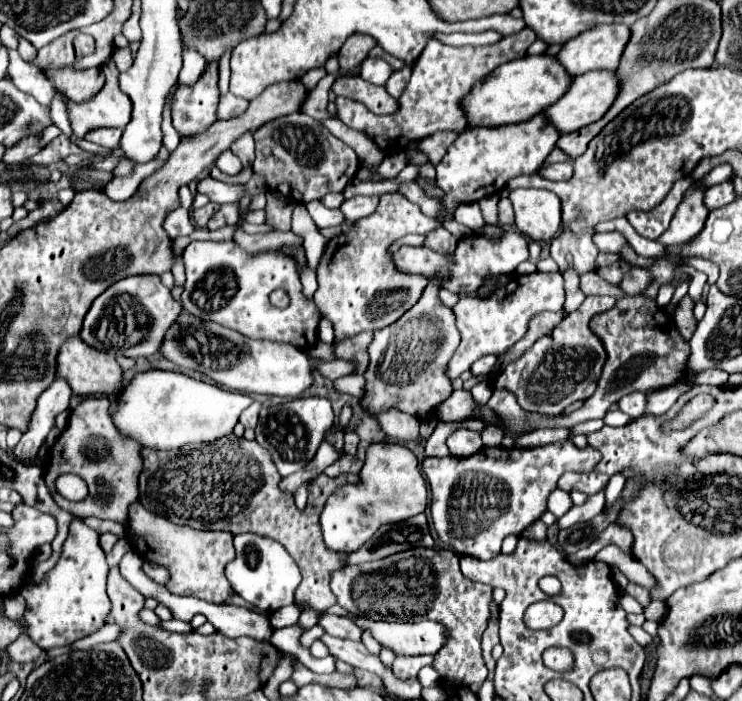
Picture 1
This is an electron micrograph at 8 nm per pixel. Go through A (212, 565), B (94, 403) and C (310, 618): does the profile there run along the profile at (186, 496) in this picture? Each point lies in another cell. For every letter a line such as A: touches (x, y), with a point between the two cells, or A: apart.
A: touches (181, 524)
B: touches (140, 473)
C: touches (313, 608)

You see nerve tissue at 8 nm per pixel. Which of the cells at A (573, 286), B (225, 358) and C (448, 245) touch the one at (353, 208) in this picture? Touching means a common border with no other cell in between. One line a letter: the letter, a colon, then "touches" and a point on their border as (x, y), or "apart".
A: apart
B: apart
C: apart

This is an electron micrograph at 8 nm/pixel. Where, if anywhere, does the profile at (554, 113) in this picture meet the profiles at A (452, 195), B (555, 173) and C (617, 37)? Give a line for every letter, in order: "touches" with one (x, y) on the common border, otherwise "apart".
A: touches (551, 123)
B: apart
C: touches (594, 70)

